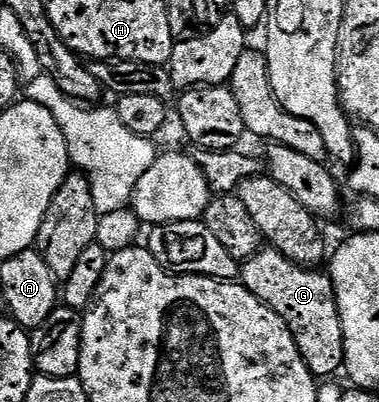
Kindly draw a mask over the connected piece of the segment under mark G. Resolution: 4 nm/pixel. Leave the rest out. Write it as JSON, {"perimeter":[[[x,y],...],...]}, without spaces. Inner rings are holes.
{"perimeter":[[[262,248],[257,251],[254,258],[244,259],[239,270],[239,281],[263,304],[267,304],[287,324],[307,368],[318,380],[329,380],[334,377],[336,370],[340,371],[345,365],[345,337],[343,336],[343,324],[337,307],[337,297],[333,287],[333,279],[328,273],[317,268],[306,268],[292,262],[287,256],[283,256],[272,248]]]}

